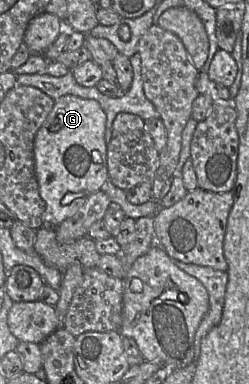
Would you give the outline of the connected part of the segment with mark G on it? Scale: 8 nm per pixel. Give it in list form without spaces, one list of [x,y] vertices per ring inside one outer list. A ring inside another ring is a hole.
[[[64,95],[55,100],[34,139],[36,178],[39,194],[45,202],[43,226],[57,227],[73,216],[87,200],[87,197],[82,197],[62,205],[61,200],[67,193],[97,192],[109,178],[105,129],[106,113],[96,100],[74,95]]]

